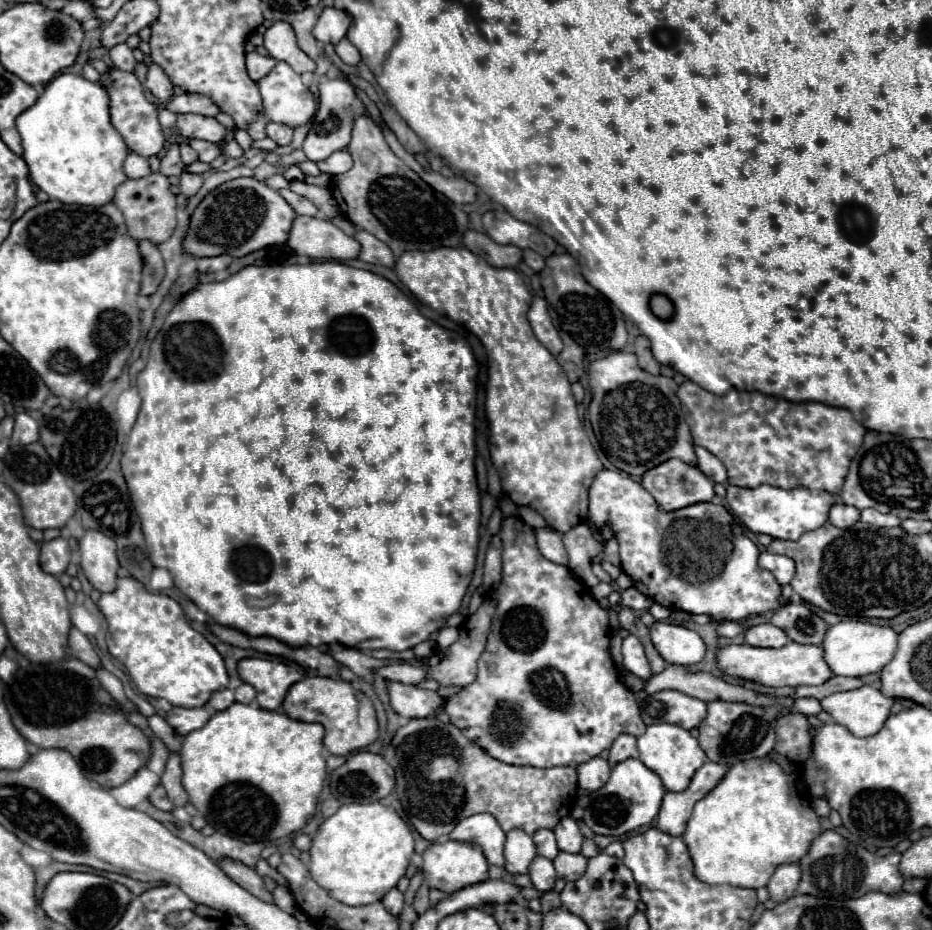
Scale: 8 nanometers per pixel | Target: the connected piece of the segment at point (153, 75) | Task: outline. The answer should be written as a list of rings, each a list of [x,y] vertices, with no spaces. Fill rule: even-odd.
[[[155,63],[149,65],[145,87],[159,99],[161,105],[165,105],[173,97],[173,85],[171,85],[169,77],[165,77],[163,69],[159,65],[155,65]]]

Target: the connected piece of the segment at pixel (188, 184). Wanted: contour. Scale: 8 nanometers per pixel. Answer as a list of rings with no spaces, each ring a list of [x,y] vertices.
[[[181,173],[181,183],[179,183],[179,189],[185,197],[193,197],[203,185],[203,175],[193,175],[193,173]]]

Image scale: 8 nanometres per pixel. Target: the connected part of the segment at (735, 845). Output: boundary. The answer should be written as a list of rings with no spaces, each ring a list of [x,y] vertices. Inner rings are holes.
[[[757,759],[735,763],[721,779],[721,785],[697,801],[683,841],[695,865],[695,877],[703,883],[759,889],[769,883],[779,865],[799,863],[819,833],[819,817],[811,809],[807,789],[799,791],[797,775],[787,775],[779,765],[773,765],[773,761]]]

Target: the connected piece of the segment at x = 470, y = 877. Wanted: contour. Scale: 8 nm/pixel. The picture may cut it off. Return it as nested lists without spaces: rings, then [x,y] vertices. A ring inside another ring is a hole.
[[[453,839],[435,841],[423,853],[423,875],[425,875],[425,883],[429,887],[441,889],[445,893],[453,893],[457,889],[463,889],[465,885],[475,885],[475,883],[485,881],[487,879],[487,861],[485,861],[485,855],[481,853],[479,845],[453,841]]]

